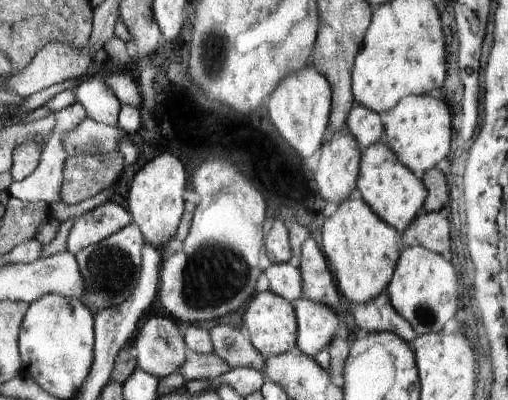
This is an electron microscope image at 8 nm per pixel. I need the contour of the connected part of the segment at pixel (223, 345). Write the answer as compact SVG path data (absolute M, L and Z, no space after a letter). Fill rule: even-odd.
M218 325L209 331L214 352L232 368L249 367L261 374L266 371L266 358L253 348L249 336L228 325Z

